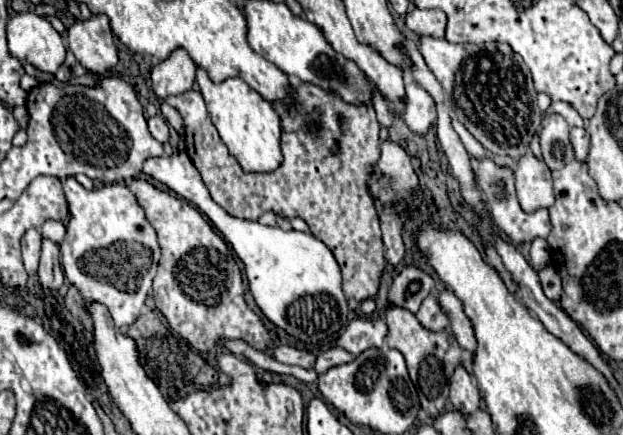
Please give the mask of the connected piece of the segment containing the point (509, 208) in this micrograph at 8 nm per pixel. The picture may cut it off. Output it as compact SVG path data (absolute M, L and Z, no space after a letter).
M472 159L472 169L476 173L480 191L484 193L486 207L492 213L492 221L506 239L510 239L512 243L530 243L536 237L542 237L542 239L548 237L550 227L552 227L550 219L548 219L548 209L538 209L536 213L524 213L520 209L518 199L516 199L516 189L514 189L514 169L498 167L490 159L486 159L486 161Z

